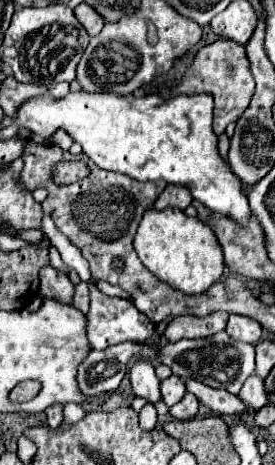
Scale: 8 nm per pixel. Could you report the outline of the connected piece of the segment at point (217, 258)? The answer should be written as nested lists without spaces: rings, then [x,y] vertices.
[[[149,208],[135,232],[133,248],[151,274],[185,294],[205,292],[223,274],[223,252],[213,230],[201,220],[185,216],[179,208]]]

